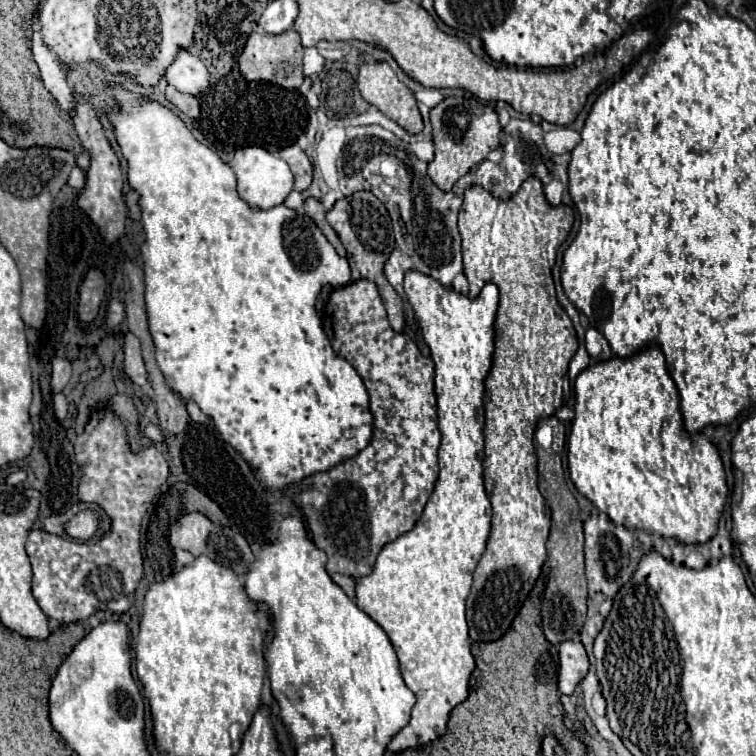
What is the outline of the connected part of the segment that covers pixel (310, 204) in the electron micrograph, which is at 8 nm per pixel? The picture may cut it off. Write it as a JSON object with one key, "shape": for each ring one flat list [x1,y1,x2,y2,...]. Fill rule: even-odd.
{"shape":[[307,199,307,201,305,201,305,213,307,213,315,223,317,223,317,227,319,227,321,233,327,237,327,241,335,247,335,251,337,251,341,257,345,257,345,247,341,245,341,241,339,241,337,233,333,231,333,227,327,223,323,205,321,205,317,199]]}

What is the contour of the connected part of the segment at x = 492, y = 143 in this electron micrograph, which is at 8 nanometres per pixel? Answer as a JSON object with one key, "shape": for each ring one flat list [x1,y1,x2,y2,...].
{"shape":[[447,97,431,109,435,159,429,163,429,177,443,191,451,187,473,167,483,163,487,155,501,147,501,125,491,105,475,97]]}

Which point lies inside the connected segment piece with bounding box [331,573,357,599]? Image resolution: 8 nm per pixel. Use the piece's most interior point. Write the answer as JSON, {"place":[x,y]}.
{"place":[346,583]}

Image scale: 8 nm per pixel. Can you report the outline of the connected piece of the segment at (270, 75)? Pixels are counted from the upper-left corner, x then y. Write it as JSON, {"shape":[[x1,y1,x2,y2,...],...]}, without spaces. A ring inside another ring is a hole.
{"shape":[[289,29,287,33,267,35,267,33,251,33,243,53,239,55,239,69,247,81,269,81,273,85,285,89,299,89,305,73,303,73,303,45,299,33]]}

